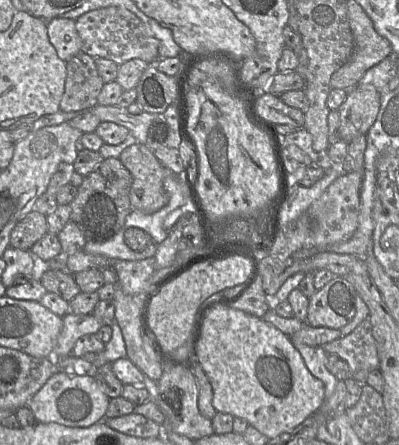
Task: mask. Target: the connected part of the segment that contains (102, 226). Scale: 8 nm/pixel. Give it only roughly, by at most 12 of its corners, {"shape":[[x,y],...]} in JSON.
{"shape":[[105,158],[70,203],[87,241],[111,238],[132,211],[132,175]]}

